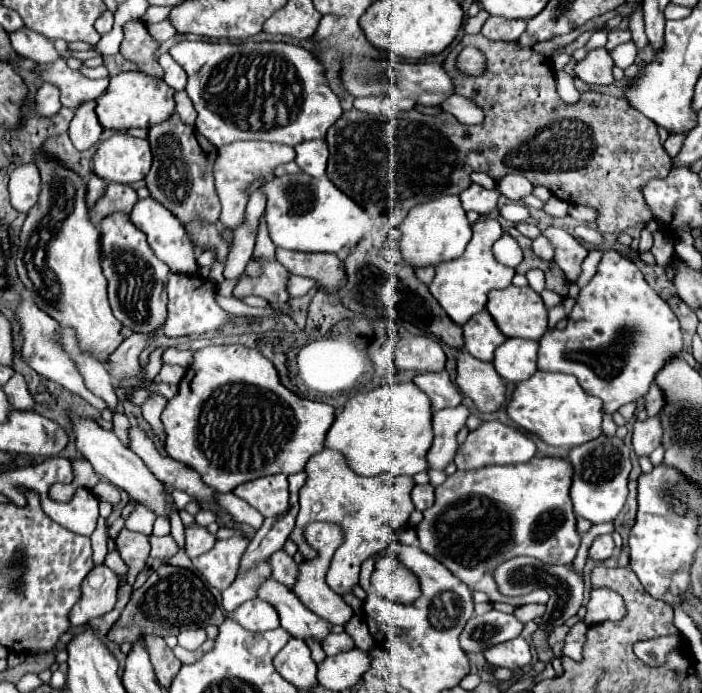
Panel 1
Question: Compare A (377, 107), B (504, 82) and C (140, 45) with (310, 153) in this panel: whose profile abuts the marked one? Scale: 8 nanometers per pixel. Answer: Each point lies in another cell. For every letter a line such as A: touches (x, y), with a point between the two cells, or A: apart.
A: apart
B: touches (328, 157)
C: apart

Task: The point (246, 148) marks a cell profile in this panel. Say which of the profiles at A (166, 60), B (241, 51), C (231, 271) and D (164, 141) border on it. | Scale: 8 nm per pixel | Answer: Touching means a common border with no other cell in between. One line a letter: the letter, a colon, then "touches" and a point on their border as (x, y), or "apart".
A: apart
B: touches (257, 140)
C: touches (243, 215)
D: touches (214, 185)

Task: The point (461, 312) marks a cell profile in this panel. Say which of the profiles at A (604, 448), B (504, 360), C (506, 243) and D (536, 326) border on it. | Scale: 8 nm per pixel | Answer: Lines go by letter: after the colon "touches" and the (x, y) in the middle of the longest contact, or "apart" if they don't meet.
A: apart
B: apart
C: touches (495, 257)
D: touches (492, 290)

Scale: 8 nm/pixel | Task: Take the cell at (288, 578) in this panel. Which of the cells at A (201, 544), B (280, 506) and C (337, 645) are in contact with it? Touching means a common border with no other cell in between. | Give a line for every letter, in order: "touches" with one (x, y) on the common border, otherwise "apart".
A: apart
B: apart
C: apart

